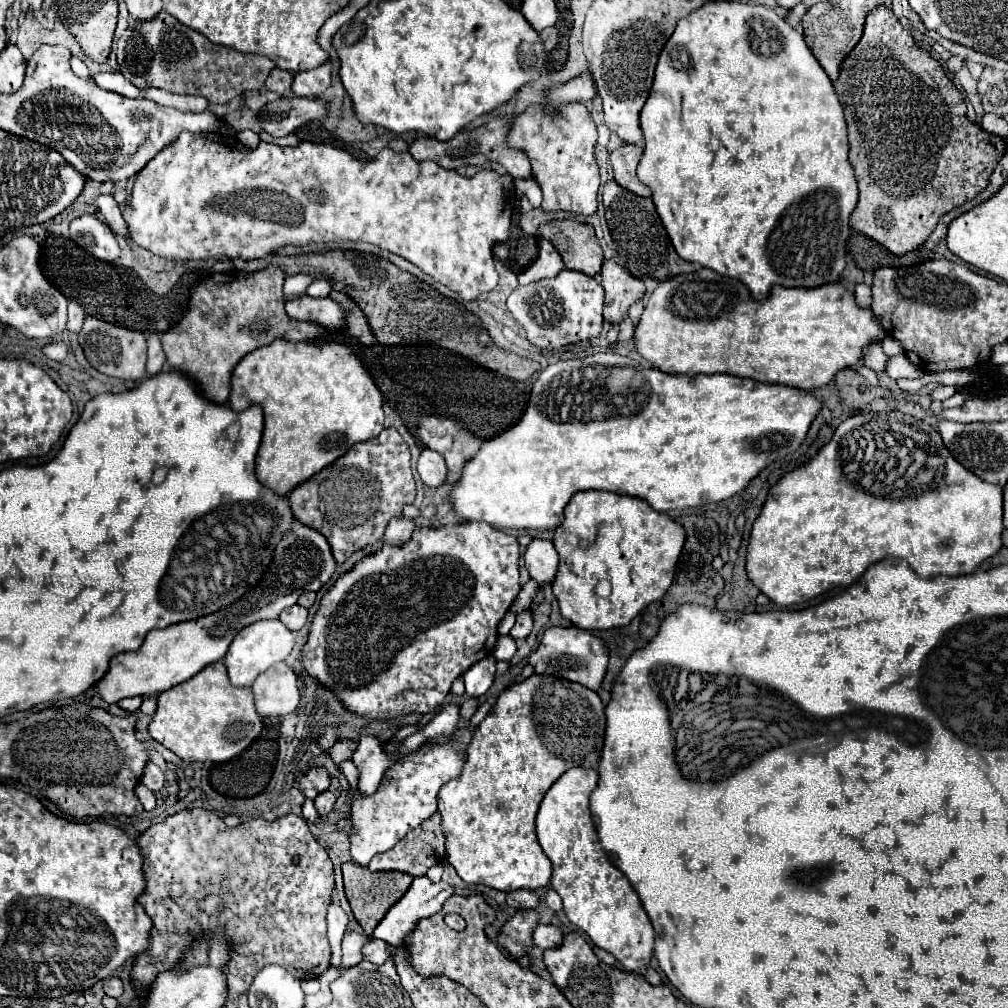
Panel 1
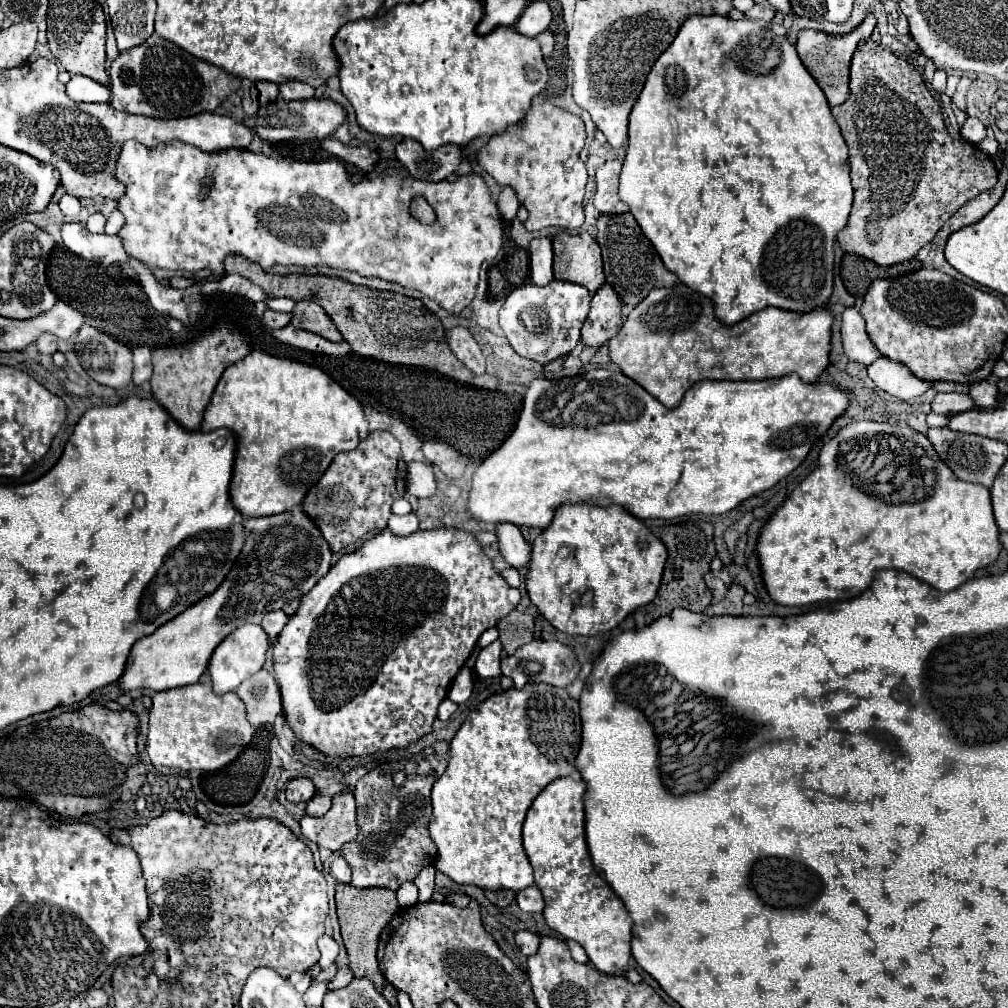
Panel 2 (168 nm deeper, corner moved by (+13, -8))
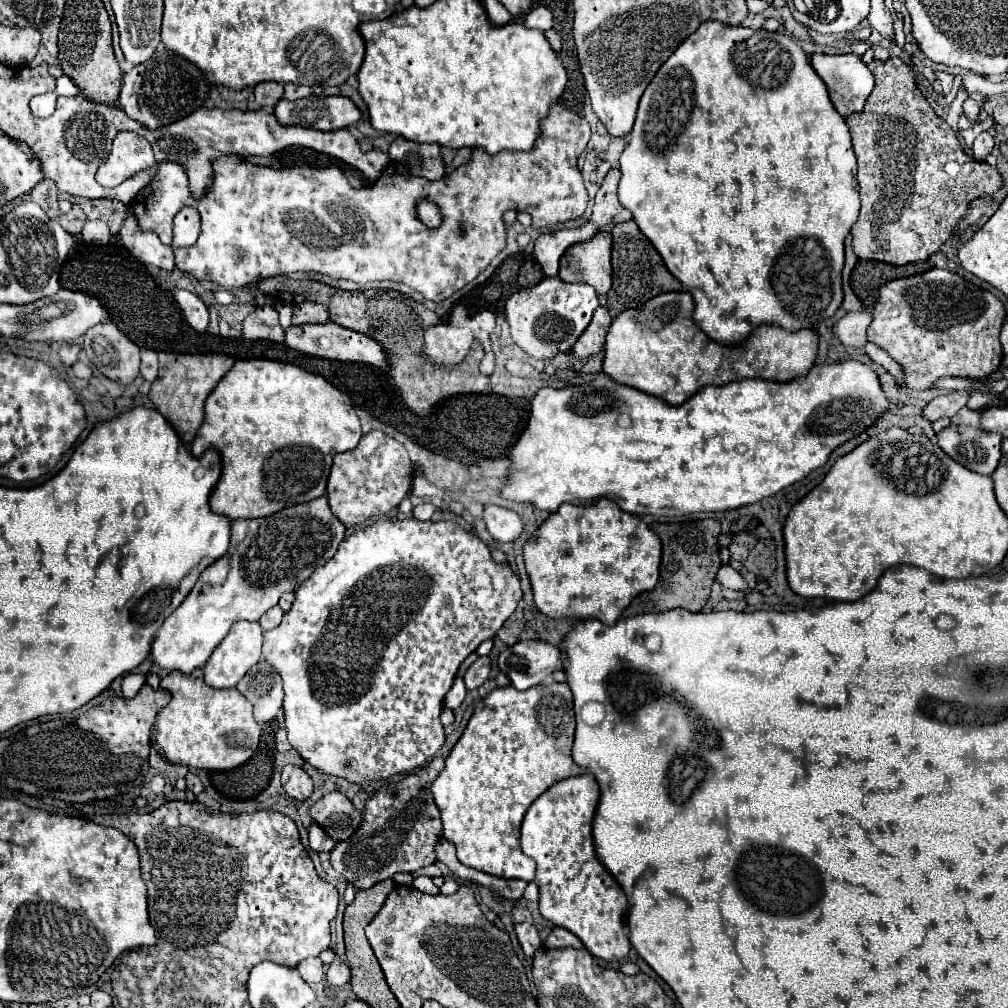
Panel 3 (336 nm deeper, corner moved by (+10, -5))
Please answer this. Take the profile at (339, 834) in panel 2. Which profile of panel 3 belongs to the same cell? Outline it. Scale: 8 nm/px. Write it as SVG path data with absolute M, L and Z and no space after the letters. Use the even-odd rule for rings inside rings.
M313 822L311 830L309 830L309 846L311 846L311 850L315 850L315 852L331 852L331 850L335 848L335 840L331 840L331 838L321 830L321 826L315 826L315 822Z

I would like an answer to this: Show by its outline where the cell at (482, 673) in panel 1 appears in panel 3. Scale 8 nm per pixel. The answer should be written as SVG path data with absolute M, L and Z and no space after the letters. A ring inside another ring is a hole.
M455 678L455 684L451 686L451 690L447 692L445 696L445 708L449 710L457 710L465 698L465 684L463 684L463 678Z

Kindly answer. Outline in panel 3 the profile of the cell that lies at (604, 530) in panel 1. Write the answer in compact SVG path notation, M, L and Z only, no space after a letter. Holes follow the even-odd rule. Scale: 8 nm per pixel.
M599 500L589 506L565 504L525 542L523 558L535 604L543 614L551 618L597 618L611 626L635 596L655 588L661 540L643 520L617 510L613 500Z

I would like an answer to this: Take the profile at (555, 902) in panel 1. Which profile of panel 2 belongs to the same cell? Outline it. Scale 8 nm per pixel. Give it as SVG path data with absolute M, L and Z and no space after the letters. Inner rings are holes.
M536 885L526 887L524 891L520 891L516 895L516 901L518 901L518 907L524 913L542 913L544 911L544 897L542 897L542 893Z

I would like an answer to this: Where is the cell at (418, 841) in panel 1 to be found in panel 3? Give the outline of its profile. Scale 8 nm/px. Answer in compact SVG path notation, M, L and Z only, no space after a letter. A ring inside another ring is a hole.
M433 758L425 766L409 772L403 780L387 782L381 790L377 790L363 810L361 828L349 840L339 842L333 848L333 852L329 854L331 868L335 872L339 872L355 888L367 890L381 880L393 878L397 872L415 872L415 870L421 870L425 866L431 866L437 860L435 858L435 844L443 832L441 816L439 816L439 810L437 810L437 806L433 802L433 794L431 794L431 782L441 774L443 766L445 766L443 758Z

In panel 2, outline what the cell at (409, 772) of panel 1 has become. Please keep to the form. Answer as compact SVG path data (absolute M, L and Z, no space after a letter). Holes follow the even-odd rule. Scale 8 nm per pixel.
M336 857L332 863L330 863L330 871L332 875L336 877L336 881L340 883L350 883L350 867L346 865L346 861L342 857Z

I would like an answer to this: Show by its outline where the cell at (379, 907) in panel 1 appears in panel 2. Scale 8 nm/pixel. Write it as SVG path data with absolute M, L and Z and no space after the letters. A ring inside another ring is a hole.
M346 883L336 885L336 909L338 909L338 921L342 929L342 939L348 951L350 959L350 969L354 971L356 977L370 977L378 989L382 989L382 973L376 963L376 947L378 947L378 937L386 923L390 923L390 917L394 917L394 911L398 911L398 901L396 901L396 891L382 889L382 887L370 887L370 889L356 889Z

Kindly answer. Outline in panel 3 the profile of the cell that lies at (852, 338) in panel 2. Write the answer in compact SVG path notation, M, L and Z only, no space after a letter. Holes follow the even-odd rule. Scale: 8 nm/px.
M849 312L837 324L833 324L833 334L845 346L863 348L867 342L867 328L871 324L869 312Z

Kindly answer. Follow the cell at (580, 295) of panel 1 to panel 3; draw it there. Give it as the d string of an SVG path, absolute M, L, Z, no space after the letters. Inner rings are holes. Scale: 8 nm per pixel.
M545 278L537 286L509 296L509 300L505 304L505 312L507 312L507 322L511 326L511 336L517 342L517 346L523 348L529 356L545 360L545 358L557 356L559 352L569 352L571 346L577 342L577 338L589 326L591 316L599 306L601 306L601 302L597 298L597 292L591 286L587 286L587 284L567 284L561 278Z

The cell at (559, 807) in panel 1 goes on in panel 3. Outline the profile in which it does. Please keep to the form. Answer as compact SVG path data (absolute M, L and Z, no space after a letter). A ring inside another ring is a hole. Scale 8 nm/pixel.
M591 774L573 776L553 784L525 812L521 824L521 850L537 862L539 912L555 926L573 932L583 946L605 962L625 962L631 944L623 916L627 896L595 854L591 822L599 804L599 784Z

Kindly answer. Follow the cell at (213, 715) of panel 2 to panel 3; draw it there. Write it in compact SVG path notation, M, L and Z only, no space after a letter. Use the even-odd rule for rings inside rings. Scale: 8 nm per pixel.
M201 668L193 670L193 674L181 674L181 672L169 672L161 686L173 694L171 702L155 716L153 734L155 740L163 752L163 756L173 764L185 764L189 768L197 770L231 770L241 764L245 764L257 750L259 738L261 738L261 726L253 718L253 710L247 702L247 698L241 698L237 688L227 690L215 690L203 682Z

